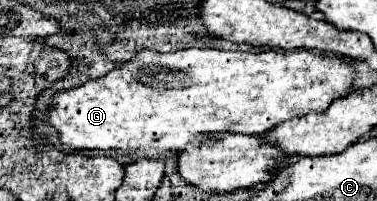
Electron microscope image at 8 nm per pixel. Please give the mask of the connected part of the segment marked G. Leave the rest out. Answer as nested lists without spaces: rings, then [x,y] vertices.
[[[142,48],[134,58],[122,62],[106,76],[90,80],[72,90],[56,92],[46,108],[44,124],[56,128],[62,146],[72,150],[118,150],[124,154],[154,150],[154,152],[178,152],[190,140],[200,134],[264,134],[276,124],[304,116],[310,112],[324,112],[334,98],[348,94],[352,86],[352,70],[334,54],[316,54],[309,50],[268,50],[260,54],[252,52],[228,52],[212,48],[188,48],[178,52],[156,52]]]

